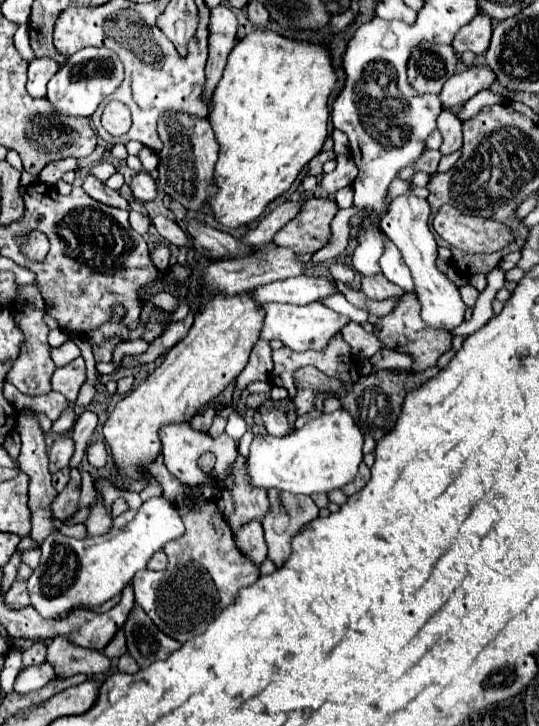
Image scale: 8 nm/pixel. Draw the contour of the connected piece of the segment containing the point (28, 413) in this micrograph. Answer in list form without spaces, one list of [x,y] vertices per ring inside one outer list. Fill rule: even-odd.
[[[21,409],[17,417],[17,431],[21,435],[21,455],[19,455],[19,465],[25,475],[29,475],[29,509],[31,509],[31,539],[37,543],[43,543],[51,533],[55,533],[55,517],[51,513],[51,503],[57,497],[57,489],[53,487],[51,473],[49,473],[49,459],[47,459],[47,447],[45,447],[45,435],[41,429],[41,423],[37,415],[31,409]]]

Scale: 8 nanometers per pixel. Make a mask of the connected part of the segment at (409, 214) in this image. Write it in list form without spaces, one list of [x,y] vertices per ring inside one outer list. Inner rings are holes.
[[[405,193],[391,201],[389,211],[381,217],[379,225],[383,233],[387,233],[389,239],[399,247],[403,261],[411,269],[411,275],[415,279],[415,293],[421,301],[421,315],[425,323],[429,323],[431,327],[445,327],[447,331],[451,331],[453,327],[465,321],[467,305],[459,295],[459,287],[435,265],[437,241],[429,227],[429,215],[431,215],[431,207],[427,199],[417,199],[413,193]]]

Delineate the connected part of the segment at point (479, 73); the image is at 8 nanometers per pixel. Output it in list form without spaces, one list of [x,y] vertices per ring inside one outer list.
[[[473,65],[461,73],[455,73],[451,79],[447,79],[439,93],[439,99],[445,109],[461,107],[475,93],[479,93],[481,89],[487,89],[493,81],[495,81],[495,75],[489,67]]]

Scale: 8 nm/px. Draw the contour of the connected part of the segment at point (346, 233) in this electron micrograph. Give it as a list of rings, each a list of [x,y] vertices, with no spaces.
[[[355,206],[340,209],[331,222],[332,235],[328,244],[314,253],[311,260],[314,263],[321,263],[344,252],[350,237],[349,219],[352,215],[362,215],[363,212],[363,209]]]

